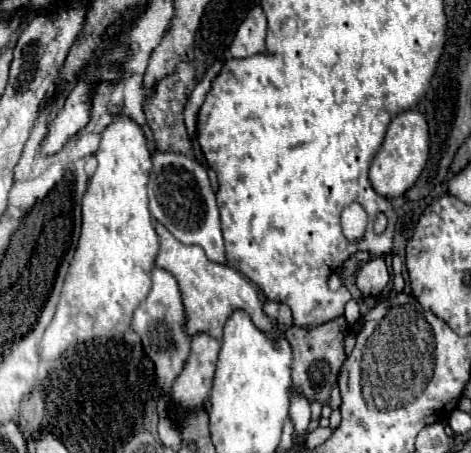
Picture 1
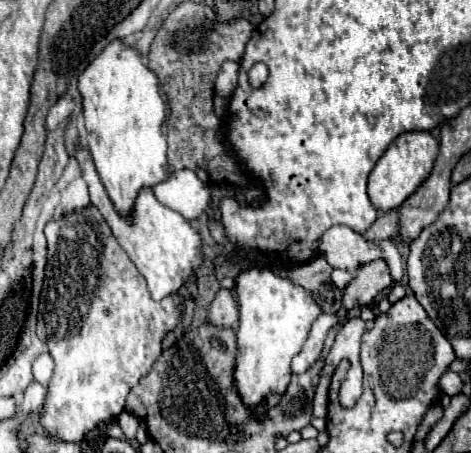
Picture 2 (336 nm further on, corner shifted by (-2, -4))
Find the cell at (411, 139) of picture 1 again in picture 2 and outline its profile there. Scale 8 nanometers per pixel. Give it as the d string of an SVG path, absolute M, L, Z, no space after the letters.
M405 132L393 140L393 144L385 150L385 154L377 160L373 172L369 174L369 198L371 204L381 210L389 212L399 208L431 174L435 158L439 152L439 142L429 132Z

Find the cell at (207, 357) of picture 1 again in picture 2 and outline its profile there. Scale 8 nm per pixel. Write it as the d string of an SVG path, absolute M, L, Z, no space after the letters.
M221 288L215 294L215 298L209 306L207 322L215 324L215 326L227 326L227 328L239 326L239 308L237 308L237 302L233 298L233 290Z

